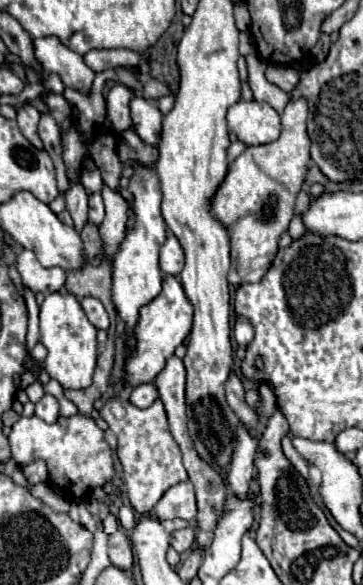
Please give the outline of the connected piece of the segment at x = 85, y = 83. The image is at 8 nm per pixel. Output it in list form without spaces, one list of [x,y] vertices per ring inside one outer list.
[[[56,36],[34,38],[32,46],[34,46],[36,62],[44,66],[46,72],[58,74],[60,80],[74,90],[80,90],[80,92],[90,90],[94,72],[84,64],[80,54],[72,52]]]

